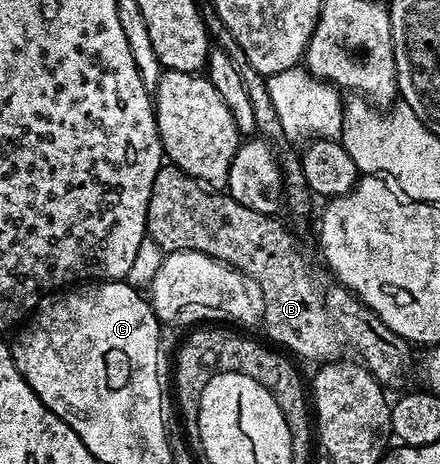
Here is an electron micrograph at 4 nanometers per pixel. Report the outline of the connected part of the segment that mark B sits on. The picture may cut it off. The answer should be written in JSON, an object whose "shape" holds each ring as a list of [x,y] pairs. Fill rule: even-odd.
{"shape":[[[164,162],[161,163],[158,174],[154,174],[154,186],[150,190],[146,236],[156,243],[164,254],[201,252],[210,258],[221,260],[231,268],[237,268],[243,276],[255,282],[262,301],[262,325],[264,324],[265,334],[269,336],[267,339],[273,345],[287,350],[293,357],[301,356],[304,360],[327,362],[339,361],[349,355],[347,352],[353,352],[351,355],[363,364],[385,389],[403,389],[403,384],[408,380],[408,371],[411,368],[413,371],[414,368],[413,345],[394,334],[394,330],[390,330],[390,326],[386,326],[386,322],[382,322],[382,318],[378,318],[374,310],[361,304],[343,284],[331,282],[332,284],[324,285],[312,273],[312,268],[308,265],[307,258],[300,253],[295,238],[284,229],[283,222],[276,219],[280,218],[266,212],[250,210],[250,206],[242,206],[242,202],[229,196],[227,191],[213,190],[186,174],[178,165]]]}

